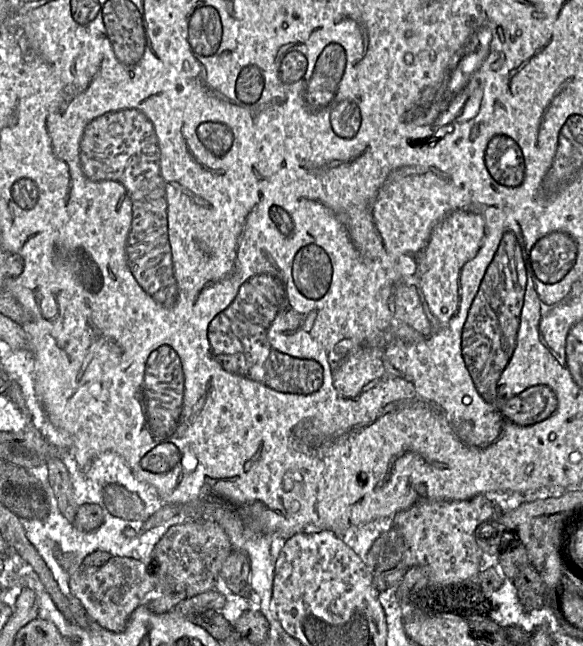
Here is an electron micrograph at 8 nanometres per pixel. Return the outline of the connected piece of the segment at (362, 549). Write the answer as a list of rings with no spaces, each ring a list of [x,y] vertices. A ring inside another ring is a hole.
[[[393,517],[380,518],[365,524],[353,526],[338,538],[351,548],[365,563],[369,549],[384,532],[393,528]]]

